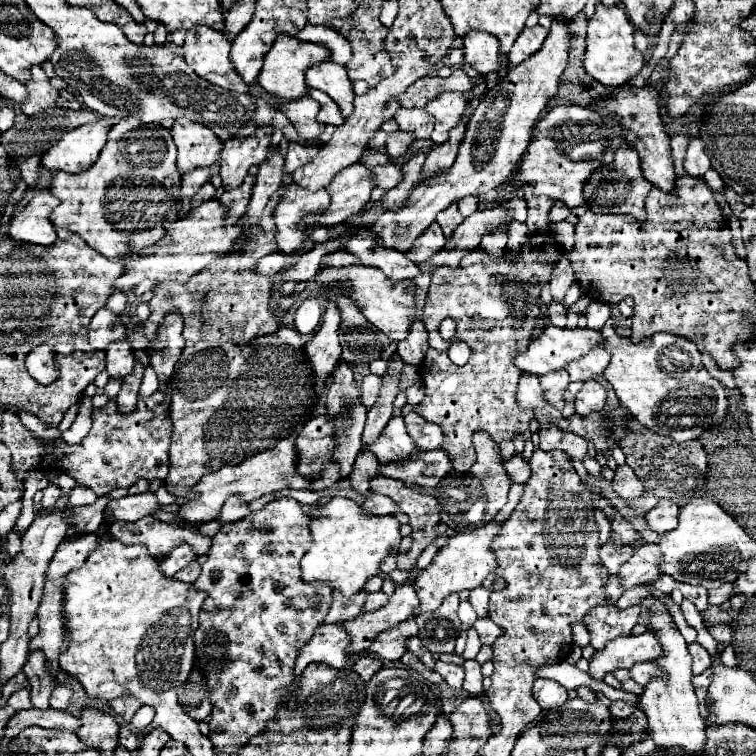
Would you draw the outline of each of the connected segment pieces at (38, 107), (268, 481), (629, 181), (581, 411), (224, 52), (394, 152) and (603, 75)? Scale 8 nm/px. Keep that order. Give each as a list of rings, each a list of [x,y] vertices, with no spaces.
[[[40,65],[30,67],[30,81],[26,81],[26,87],[28,87],[28,99],[22,101],[20,105],[24,115],[36,115],[50,107],[56,107],[56,99],[60,95],[50,85],[50,79],[46,77]]]
[[[282,439],[278,441],[278,445],[274,445],[272,449],[266,449],[262,453],[256,453],[254,457],[248,457],[246,461],[242,461],[240,465],[224,465],[220,471],[216,473],[208,473],[206,477],[202,477],[195,485],[194,491],[198,492],[198,497],[184,503],[174,521],[176,523],[186,523],[186,525],[200,525],[200,523],[208,523],[220,517],[222,505],[228,501],[228,497],[232,495],[240,495],[242,503],[250,503],[266,493],[272,491],[280,491],[280,489],[308,489],[312,481],[304,479],[298,469],[296,469],[296,447],[292,439]]]
[[[620,147],[614,153],[612,163],[602,165],[602,169],[596,169],[590,175],[590,181],[586,183],[586,199],[596,213],[624,213],[624,215],[634,215],[636,219],[644,221],[646,219],[644,199],[650,189],[652,189],[652,185],[642,175],[638,153],[628,147]]]
[[[590,379],[590,381],[584,381],[582,389],[576,393],[576,401],[574,401],[574,409],[578,415],[588,415],[592,411],[600,411],[606,403],[606,389]]]
[[[198,25],[188,31],[184,43],[184,59],[194,73],[218,87],[248,93],[250,87],[234,71],[230,61],[230,41],[210,27]]]
[[[406,131],[390,133],[388,139],[386,139],[386,153],[388,153],[388,157],[390,157],[390,159],[400,159],[400,157],[404,157],[412,141],[414,141],[412,133],[406,133]]]
[[[602,3],[596,5],[594,15],[588,19],[586,31],[586,53],[584,53],[584,69],[590,77],[600,81],[608,87],[624,85],[632,75],[636,75],[644,67],[642,53],[634,49],[634,27],[628,21],[628,15],[622,7],[612,5],[604,7]]]

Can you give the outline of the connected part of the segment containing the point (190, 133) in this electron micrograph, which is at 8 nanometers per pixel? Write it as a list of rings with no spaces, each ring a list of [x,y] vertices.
[[[176,119],[170,133],[178,147],[176,167],[180,175],[198,167],[212,167],[218,161],[222,143],[218,143],[218,137],[206,125]]]

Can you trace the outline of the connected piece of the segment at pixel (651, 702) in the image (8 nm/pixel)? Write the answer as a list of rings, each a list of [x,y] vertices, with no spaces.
[[[658,599],[650,605],[648,627],[658,637],[658,643],[662,645],[662,657],[654,659],[654,663],[666,673],[666,679],[662,677],[650,679],[640,701],[640,709],[648,717],[648,729],[650,729],[648,735],[660,747],[682,745],[688,753],[702,753],[704,741],[706,741],[706,725],[700,717],[700,711],[698,711],[700,703],[696,699],[694,685],[692,685],[692,657],[688,653],[686,641],[680,635],[668,607]]]

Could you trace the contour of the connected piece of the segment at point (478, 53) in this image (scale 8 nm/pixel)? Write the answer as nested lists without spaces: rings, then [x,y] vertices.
[[[472,31],[464,37],[464,61],[474,67],[478,73],[492,73],[502,71],[500,59],[500,45],[494,35]]]

